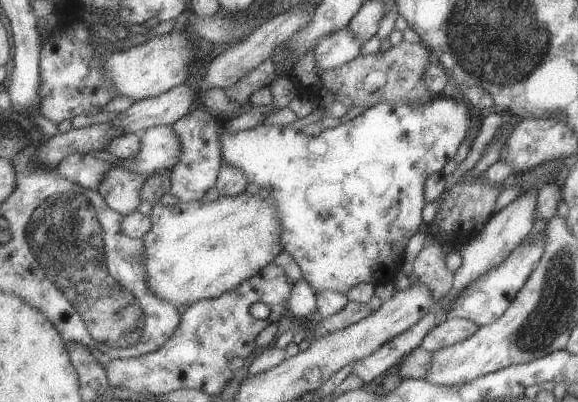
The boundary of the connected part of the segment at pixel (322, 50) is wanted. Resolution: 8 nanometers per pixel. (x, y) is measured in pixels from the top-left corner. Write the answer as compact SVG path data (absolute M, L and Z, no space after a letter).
M348 26L321 38L314 49L315 65L319 75L358 58L362 46L363 43L359 43L349 33Z

